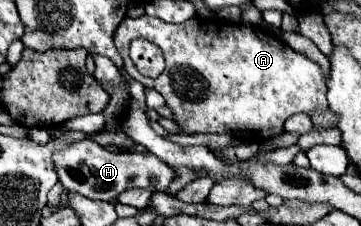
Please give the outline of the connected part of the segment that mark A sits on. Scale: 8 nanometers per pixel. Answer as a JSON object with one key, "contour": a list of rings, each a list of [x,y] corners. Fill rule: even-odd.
{"contour":[[[140,16],[140,18],[124,18],[120,22],[120,26],[114,32],[114,44],[124,60],[124,70],[128,72],[128,76],[138,80],[146,88],[158,90],[164,96],[166,106],[172,110],[172,120],[184,134],[212,132],[212,134],[232,134],[236,138],[246,138],[250,134],[256,136],[258,140],[268,140],[276,134],[282,134],[286,118],[298,112],[306,112],[312,118],[312,122],[320,128],[334,128],[336,116],[330,112],[326,102],[326,84],[320,74],[320,66],[310,58],[306,58],[304,54],[292,50],[278,36],[262,28],[246,24],[230,24],[222,20],[202,22],[202,18],[198,16],[192,16],[182,24],[168,24],[160,18]],[[134,38],[150,40],[164,52],[166,68],[162,76],[146,78],[134,68],[128,56],[130,42]]]}

